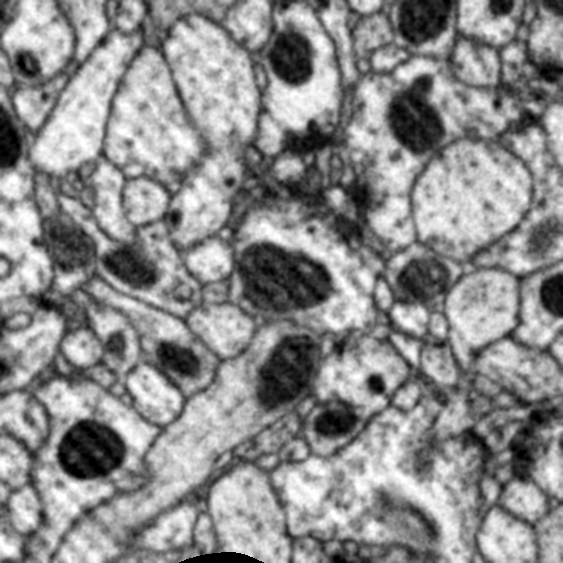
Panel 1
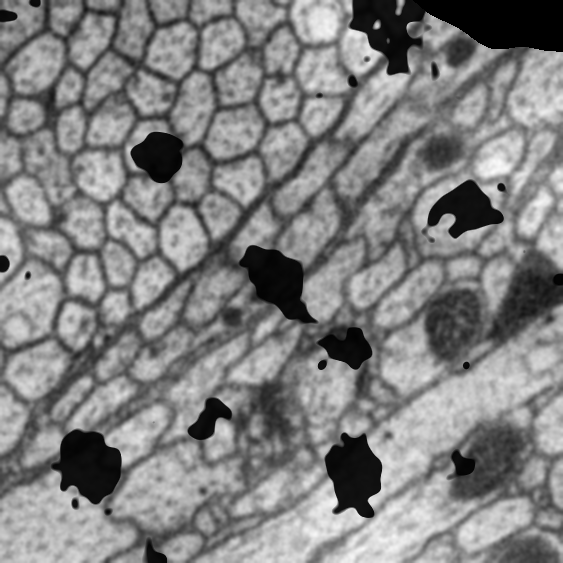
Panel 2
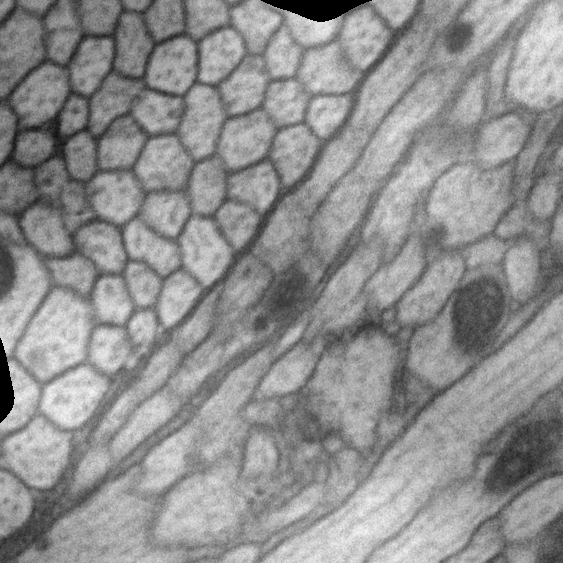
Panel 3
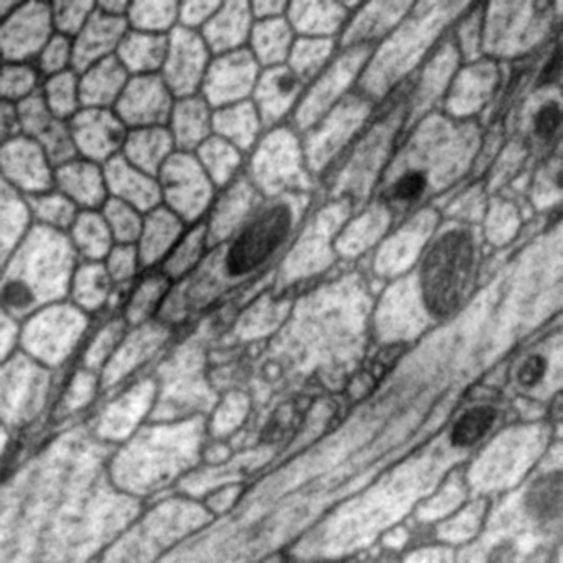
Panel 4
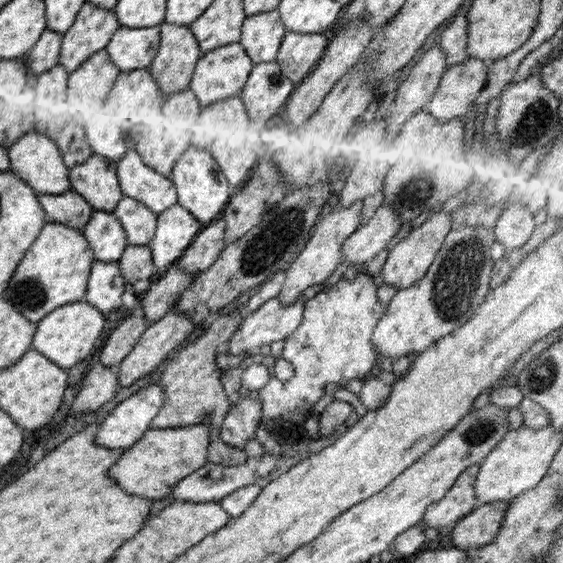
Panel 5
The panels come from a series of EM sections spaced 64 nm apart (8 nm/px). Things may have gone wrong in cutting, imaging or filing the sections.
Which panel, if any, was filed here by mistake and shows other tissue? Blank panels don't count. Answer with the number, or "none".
1

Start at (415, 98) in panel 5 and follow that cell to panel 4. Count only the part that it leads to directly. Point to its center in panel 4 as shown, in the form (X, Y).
(438, 71)

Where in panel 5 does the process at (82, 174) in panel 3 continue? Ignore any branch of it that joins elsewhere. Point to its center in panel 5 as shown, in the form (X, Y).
(51, 89)

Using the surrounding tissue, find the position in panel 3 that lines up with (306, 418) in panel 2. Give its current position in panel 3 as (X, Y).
(344, 418)

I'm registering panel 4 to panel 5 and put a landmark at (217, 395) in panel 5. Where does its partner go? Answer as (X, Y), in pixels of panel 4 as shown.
(205, 393)

